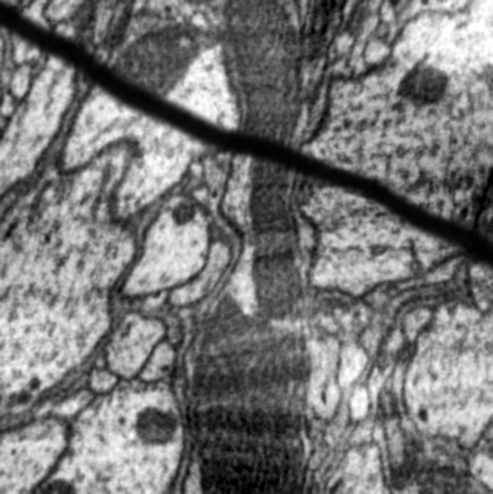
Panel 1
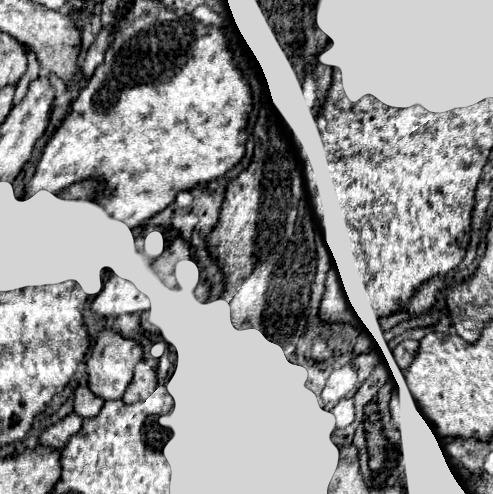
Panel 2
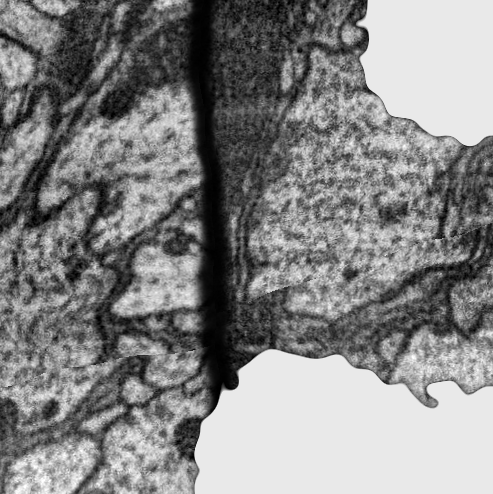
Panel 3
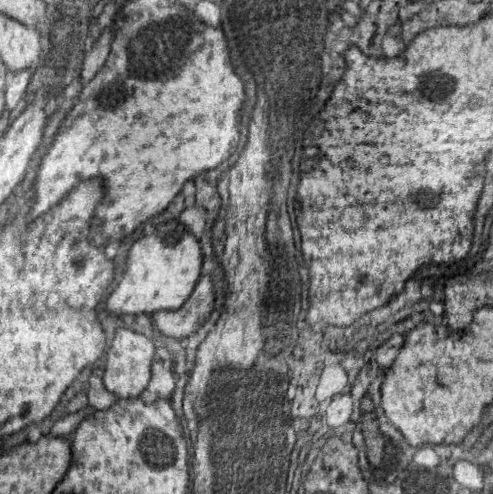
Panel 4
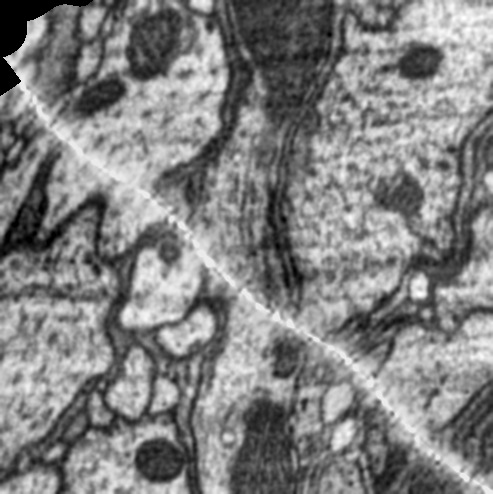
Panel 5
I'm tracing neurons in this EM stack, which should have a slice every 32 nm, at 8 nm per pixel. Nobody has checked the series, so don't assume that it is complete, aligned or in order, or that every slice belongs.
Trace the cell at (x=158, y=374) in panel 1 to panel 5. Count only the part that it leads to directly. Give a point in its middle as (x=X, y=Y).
(x=166, y=392)

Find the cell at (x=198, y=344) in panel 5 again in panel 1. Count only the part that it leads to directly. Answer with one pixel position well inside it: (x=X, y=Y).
(x=220, y=252)

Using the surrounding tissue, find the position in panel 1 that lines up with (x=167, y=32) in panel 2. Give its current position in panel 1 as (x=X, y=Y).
(x=163, y=42)

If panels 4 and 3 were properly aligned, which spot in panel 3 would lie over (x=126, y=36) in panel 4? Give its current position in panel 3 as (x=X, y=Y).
(x=139, y=42)

